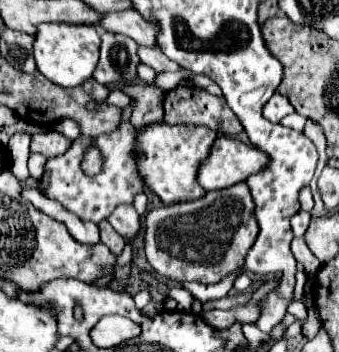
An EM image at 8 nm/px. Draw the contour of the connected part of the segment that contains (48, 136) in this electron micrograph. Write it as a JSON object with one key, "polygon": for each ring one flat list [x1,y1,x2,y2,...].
{"polygon":[[53,131,33,135,33,141,31,141,33,153,41,153,45,157,63,155,69,149,69,145,71,145,71,141,67,137,63,137,61,133,53,133]]}

